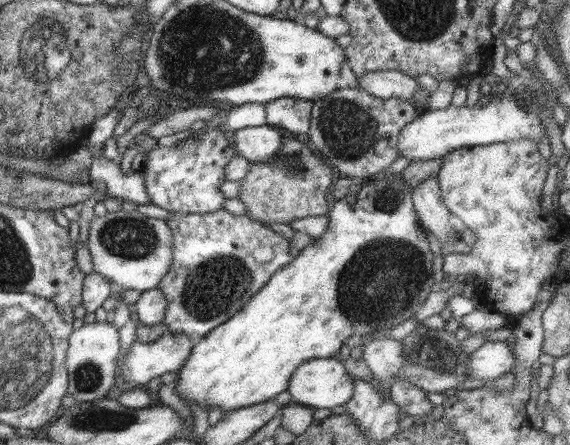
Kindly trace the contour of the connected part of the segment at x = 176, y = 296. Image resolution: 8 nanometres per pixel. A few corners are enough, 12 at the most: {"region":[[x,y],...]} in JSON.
{"region":[[171,213],[161,324],[195,343],[292,259],[267,225]]}

